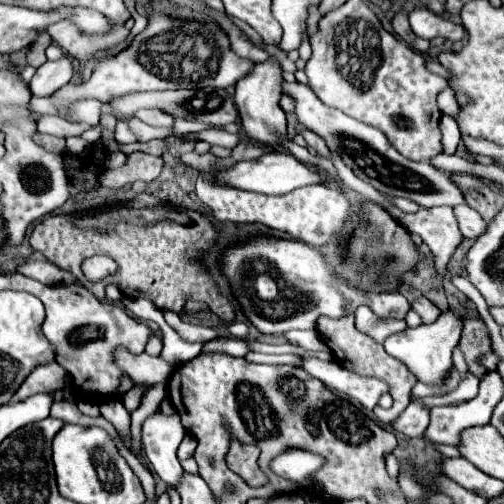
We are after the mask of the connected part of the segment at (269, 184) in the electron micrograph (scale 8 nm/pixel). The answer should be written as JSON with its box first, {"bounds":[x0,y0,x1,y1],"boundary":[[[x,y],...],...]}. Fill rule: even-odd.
{"bounds":[219,152,327,194],"boundary":[[[271,152],[271,154],[265,154],[257,160],[243,160],[243,162],[237,162],[229,172],[221,174],[219,176],[221,182],[225,184],[231,184],[235,188],[241,188],[241,190],[251,190],[251,192],[261,192],[261,194],[287,194],[287,192],[293,192],[301,186],[309,186],[309,184],[325,184],[327,178],[323,178],[319,172],[307,168],[303,162],[299,162],[295,156],[287,154],[287,152]]]}

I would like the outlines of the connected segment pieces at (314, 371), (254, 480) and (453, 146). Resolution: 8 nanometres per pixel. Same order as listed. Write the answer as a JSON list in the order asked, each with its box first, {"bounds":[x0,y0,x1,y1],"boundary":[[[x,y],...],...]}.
[{"bounds":[303,358,389,410],"boundary":[[[303,358],[303,368],[311,376],[319,378],[327,388],[357,398],[369,410],[377,406],[383,394],[389,394],[389,386],[385,384],[385,380],[357,376],[355,372],[341,368],[341,364],[331,364],[317,358]]]},{"bounds":[225,438,269,488],"boundary":[[[233,438],[231,446],[229,446],[229,452],[225,456],[225,462],[249,486],[259,488],[259,486],[265,486],[269,480],[267,480],[265,472],[259,468],[257,458],[259,458],[259,448],[257,446],[247,446],[247,444],[241,444],[239,440]]]},{"bounds":[441,116,461,154],"boundary":[[[443,116],[441,118],[441,146],[443,146],[443,154],[455,154],[459,140],[461,140],[459,126],[455,124],[453,118]]]}]

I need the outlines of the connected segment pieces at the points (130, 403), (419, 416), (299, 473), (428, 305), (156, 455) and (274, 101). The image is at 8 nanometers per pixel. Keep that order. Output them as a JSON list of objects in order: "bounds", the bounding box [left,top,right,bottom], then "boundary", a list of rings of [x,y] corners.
[{"bounds":[121,386,143,412],"boundary":[[[135,386],[129,392],[125,392],[125,396],[121,396],[121,402],[127,408],[127,412],[133,412],[141,404],[141,394],[143,394],[143,388]]]},{"bounds":[393,402,429,436],"boundary":[[[411,402],[393,426],[407,436],[423,436],[429,426],[429,408],[421,402]]]},{"bounds":[271,450,325,482],"boundary":[[[287,450],[271,462],[271,468],[287,480],[303,482],[313,472],[317,472],[323,466],[323,462],[325,460],[317,454],[311,454],[311,452],[305,452],[305,450]]]},{"bounds":[413,298,441,324],"boundary":[[[425,298],[415,300],[415,302],[413,302],[413,308],[419,312],[419,316],[421,316],[421,320],[423,320],[425,324],[435,322],[437,316],[441,314],[441,310],[439,310],[433,302],[429,302],[429,300],[425,300]]]},{"bounds":[143,412,185,486],"boundary":[[[161,412],[151,414],[143,422],[143,450],[153,470],[169,486],[179,486],[183,468],[177,460],[177,448],[185,436],[179,414],[163,416]]]},{"bounds":[235,58,287,144],"boundary":[[[269,58],[265,62],[259,62],[257,66],[253,66],[253,70],[237,82],[237,90],[235,90],[235,104],[239,108],[241,114],[241,124],[243,130],[263,142],[263,144],[277,144],[279,136],[287,132],[287,120],[285,120],[285,112],[279,106],[279,100],[283,96],[283,88],[281,88],[283,80],[283,66],[279,64],[277,58]]]}]

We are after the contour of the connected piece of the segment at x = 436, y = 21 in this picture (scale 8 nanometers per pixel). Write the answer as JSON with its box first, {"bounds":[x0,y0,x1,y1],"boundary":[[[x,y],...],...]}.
{"bounds":[409,8,467,42],"boundary":[[[415,8],[415,10],[409,14],[409,22],[411,22],[413,32],[415,32],[419,38],[425,38],[425,40],[443,36],[443,38],[449,38],[449,40],[457,42],[457,40],[463,40],[463,36],[467,34],[461,24],[453,24],[453,22],[445,20],[443,16],[433,14],[433,12],[427,10],[427,8]]]}

